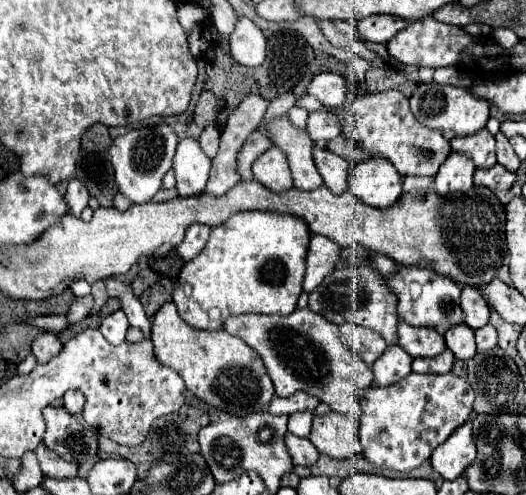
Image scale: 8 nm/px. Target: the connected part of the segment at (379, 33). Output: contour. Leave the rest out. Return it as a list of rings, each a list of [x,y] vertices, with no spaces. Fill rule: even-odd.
[[[366,17],[358,23],[360,33],[366,41],[372,43],[386,43],[398,31],[408,27],[408,21],[400,21],[400,17]]]

